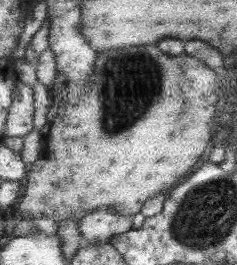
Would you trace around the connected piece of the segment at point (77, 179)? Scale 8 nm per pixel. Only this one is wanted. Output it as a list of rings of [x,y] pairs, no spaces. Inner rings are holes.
[[[141,44],[140,46],[114,48],[114,50],[98,52],[98,60],[96,60],[94,68],[96,68],[96,76],[91,77],[94,78],[92,84],[78,84],[78,82],[66,78],[66,74],[63,72],[58,71],[54,84],[49,87],[51,103],[47,115],[47,127],[42,132],[40,160],[32,164],[24,195],[19,204],[18,211],[21,213],[23,220],[47,217],[57,224],[66,220],[80,220],[81,222],[88,214],[98,211],[101,207],[115,211],[118,215],[132,217],[132,215],[143,210],[145,202],[150,201],[162,192],[168,194],[170,192],[168,188],[174,188],[180,178],[184,178],[186,174],[191,174],[204,162],[200,158],[204,158],[202,154],[208,150],[210,140],[212,140],[212,132],[214,132],[212,124],[214,124],[214,118],[218,114],[216,104],[218,104],[219,90],[221,90],[221,88],[219,89],[218,74],[212,68],[209,68],[204,62],[200,62],[197,58],[189,56],[185,51],[178,58],[172,58],[172,56],[164,53],[157,44]]]

